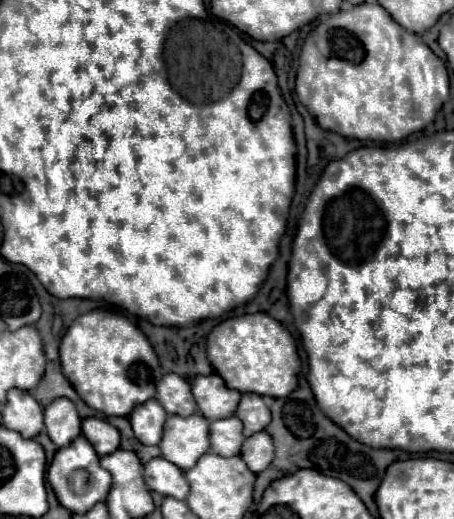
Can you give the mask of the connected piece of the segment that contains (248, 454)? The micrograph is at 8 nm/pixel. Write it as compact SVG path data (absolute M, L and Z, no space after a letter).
M259 431L257 435L247 437L243 443L243 449L241 449L241 457L245 459L247 467L253 473L261 473L263 469L267 469L269 463L273 461L273 455L275 455L273 439L265 431Z

